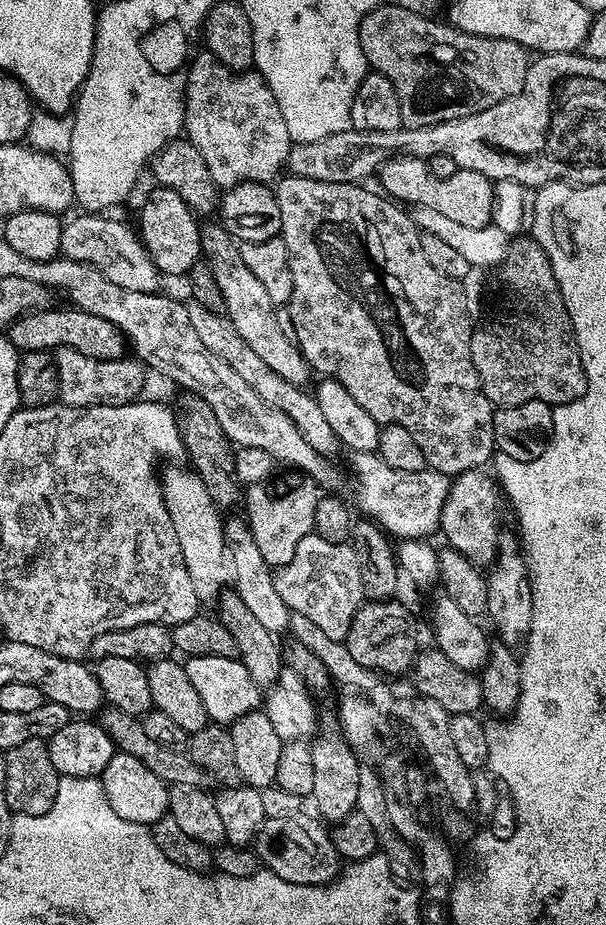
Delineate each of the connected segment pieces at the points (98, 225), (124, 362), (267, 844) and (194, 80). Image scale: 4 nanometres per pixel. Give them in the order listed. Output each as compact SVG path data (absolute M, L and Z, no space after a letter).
M80 214L77 220L67 221L62 230L61 253L67 259L77 260L96 268L110 282L126 290L159 293L162 273L144 249L144 241L120 220L111 220L108 214Z
M58 348L54 359L60 379L59 399L75 408L93 408L96 404L131 404L143 393L140 391L144 388L146 368L135 358L99 360L78 354L78 350L73 348Z
M296 812L293 816L272 816L265 819L254 841L254 851L267 871L302 886L330 884L342 871L342 858L332 841L331 831L315 815Z
M207 50L201 52L200 57L197 55L191 61L188 69L188 85L184 88L184 132L187 139L191 140L198 154L202 154L210 170L210 178L214 178L217 189L227 190L235 184L246 182L268 184L275 181L287 165L288 152L294 141L286 130L282 110L278 110L278 102L274 102L270 86L255 70L231 72L211 52Z

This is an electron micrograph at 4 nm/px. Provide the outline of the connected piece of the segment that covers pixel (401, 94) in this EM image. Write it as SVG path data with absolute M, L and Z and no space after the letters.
M385 2L382 7L370 10L370 14L362 18L360 27L362 54L366 54L371 71L381 72L383 76L390 78L390 86L394 86L398 94L403 127L430 126L466 118L470 114L490 110L490 106L522 90L522 82L526 82L530 63L527 48L506 38L466 34L447 22L439 24L436 20L427 20L424 15L423 11L411 12L408 8Z

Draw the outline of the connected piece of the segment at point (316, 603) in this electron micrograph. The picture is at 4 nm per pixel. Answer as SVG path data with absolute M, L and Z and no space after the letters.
M315 534L302 538L298 550L294 550L294 558L290 558L286 566L275 569L272 576L279 597L291 613L310 618L310 622L330 638L347 641L356 611L366 600L362 574L358 570L358 554L351 543L326 542L326 538Z

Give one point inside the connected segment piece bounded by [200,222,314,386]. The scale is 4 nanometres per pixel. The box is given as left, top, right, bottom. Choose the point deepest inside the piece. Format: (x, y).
(251, 311)

